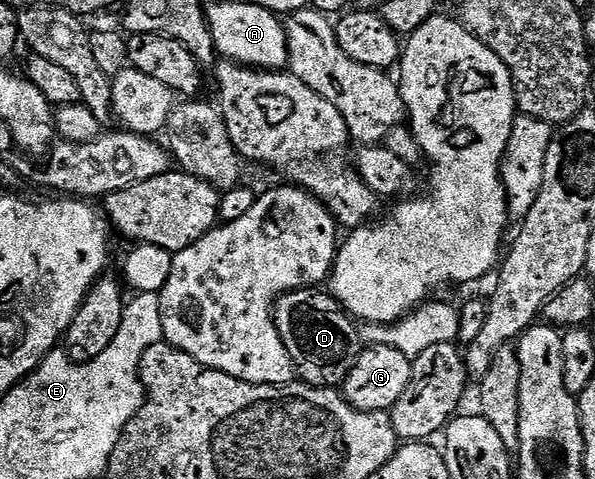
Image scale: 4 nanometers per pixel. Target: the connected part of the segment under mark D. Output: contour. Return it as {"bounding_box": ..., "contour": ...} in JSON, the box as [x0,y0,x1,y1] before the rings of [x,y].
{"bounding_box":[273,289,363,388],"contour":[[[321,289],[288,291],[278,298],[273,309],[273,320],[291,353],[295,375],[300,382],[313,387],[340,388],[351,373],[363,350],[361,332],[348,311]]]}

